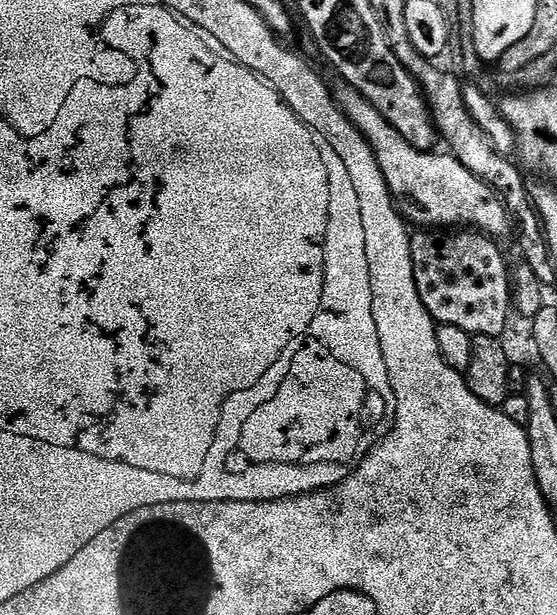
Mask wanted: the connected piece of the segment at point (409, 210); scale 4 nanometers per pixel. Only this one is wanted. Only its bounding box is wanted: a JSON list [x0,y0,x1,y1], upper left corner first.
[330,82,514,238]

